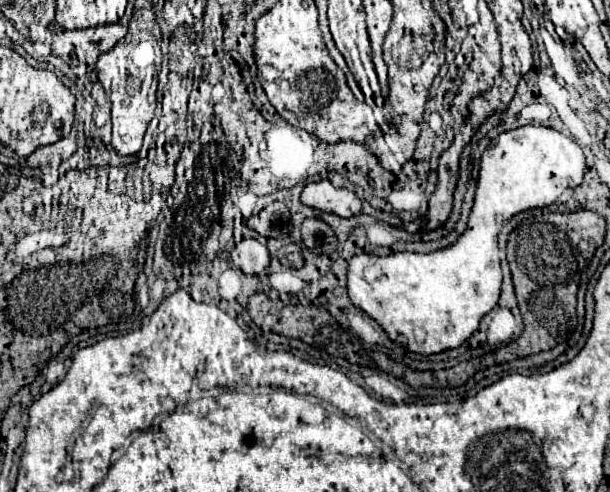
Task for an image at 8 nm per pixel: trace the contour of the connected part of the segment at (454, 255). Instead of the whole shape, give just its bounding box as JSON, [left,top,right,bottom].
[348,125,586,355]

